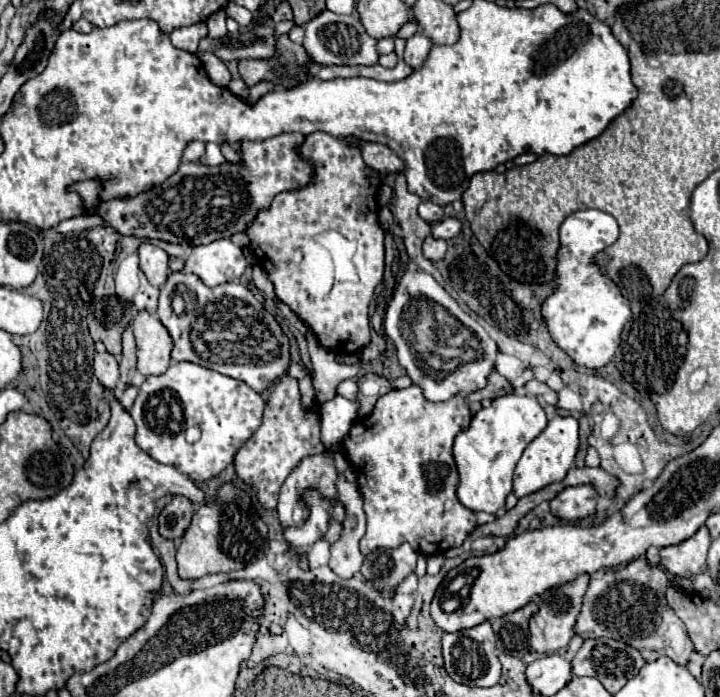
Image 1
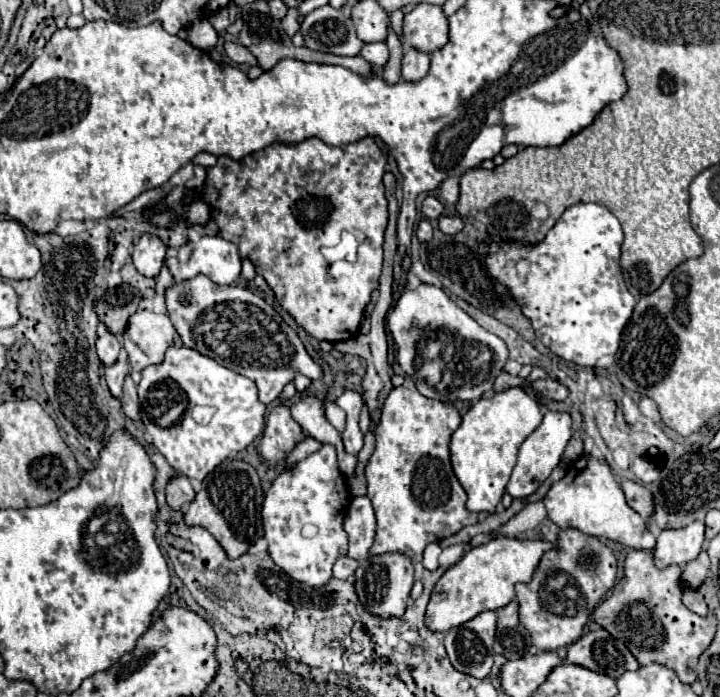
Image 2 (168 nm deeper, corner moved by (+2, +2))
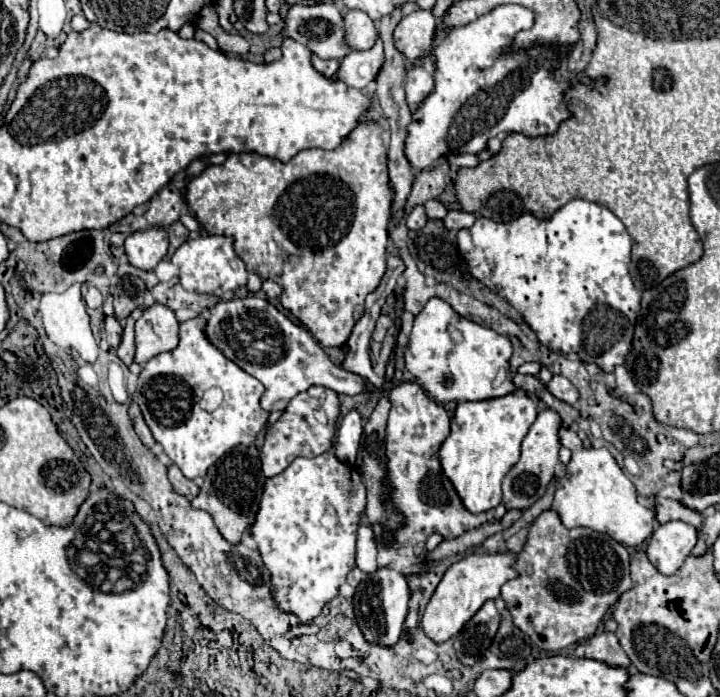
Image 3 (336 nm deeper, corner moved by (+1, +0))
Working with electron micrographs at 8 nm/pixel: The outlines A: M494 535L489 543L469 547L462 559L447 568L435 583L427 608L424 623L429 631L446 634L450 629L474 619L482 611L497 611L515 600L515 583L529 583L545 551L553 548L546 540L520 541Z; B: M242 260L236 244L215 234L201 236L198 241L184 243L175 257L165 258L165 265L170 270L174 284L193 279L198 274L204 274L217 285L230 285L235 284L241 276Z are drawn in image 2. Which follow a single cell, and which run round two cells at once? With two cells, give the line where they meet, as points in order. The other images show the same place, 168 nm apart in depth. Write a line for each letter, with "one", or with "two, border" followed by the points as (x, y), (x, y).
A: one
B: one

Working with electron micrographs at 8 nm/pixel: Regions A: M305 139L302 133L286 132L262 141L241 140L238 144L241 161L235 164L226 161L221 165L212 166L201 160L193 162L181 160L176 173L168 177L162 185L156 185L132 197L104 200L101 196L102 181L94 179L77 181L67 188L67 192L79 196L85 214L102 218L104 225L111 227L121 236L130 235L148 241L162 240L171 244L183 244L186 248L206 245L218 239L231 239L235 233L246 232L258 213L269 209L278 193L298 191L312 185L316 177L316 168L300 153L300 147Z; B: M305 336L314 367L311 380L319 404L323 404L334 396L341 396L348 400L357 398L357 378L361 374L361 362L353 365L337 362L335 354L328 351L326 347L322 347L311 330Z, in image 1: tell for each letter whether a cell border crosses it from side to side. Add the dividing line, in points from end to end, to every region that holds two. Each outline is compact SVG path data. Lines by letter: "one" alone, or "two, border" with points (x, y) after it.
A: one
B: two, border (356, 379), (345, 378), (342, 380), (334, 389), (336, 395)

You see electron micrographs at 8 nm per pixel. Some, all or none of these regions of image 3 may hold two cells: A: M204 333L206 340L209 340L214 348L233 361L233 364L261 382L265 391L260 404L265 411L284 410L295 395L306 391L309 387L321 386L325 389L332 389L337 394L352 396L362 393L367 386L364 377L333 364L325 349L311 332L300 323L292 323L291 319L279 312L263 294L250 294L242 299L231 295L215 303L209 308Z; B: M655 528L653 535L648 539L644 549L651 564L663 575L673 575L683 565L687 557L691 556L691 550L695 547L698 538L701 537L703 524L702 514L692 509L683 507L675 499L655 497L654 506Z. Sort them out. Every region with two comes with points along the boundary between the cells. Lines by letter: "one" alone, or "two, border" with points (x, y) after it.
A: one
B: two, border (655, 525), (677, 519), (692, 524), (700, 531)

